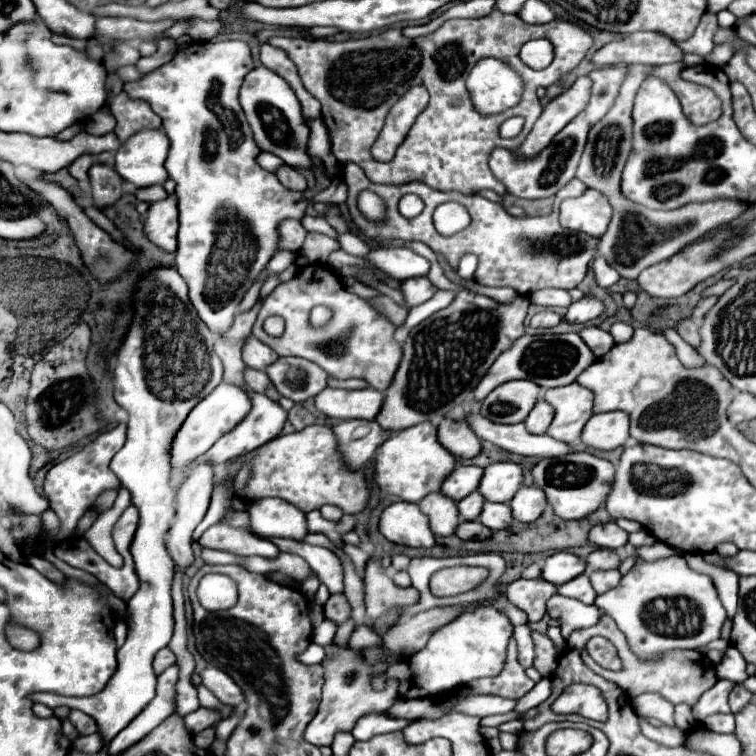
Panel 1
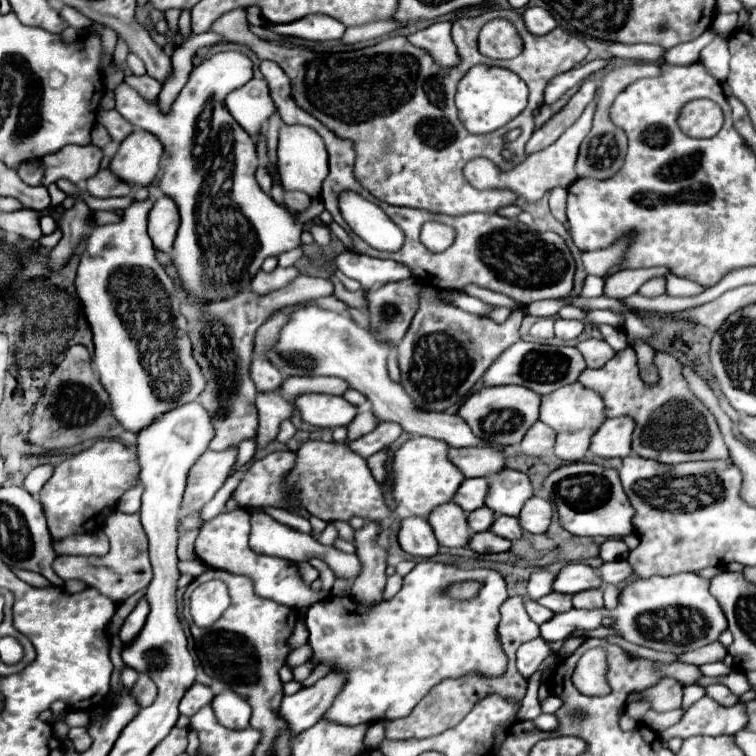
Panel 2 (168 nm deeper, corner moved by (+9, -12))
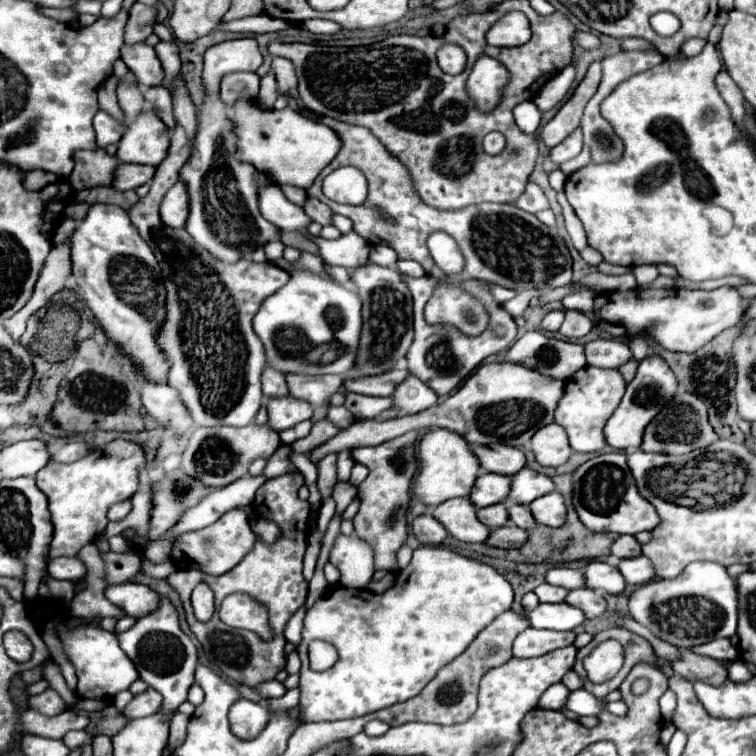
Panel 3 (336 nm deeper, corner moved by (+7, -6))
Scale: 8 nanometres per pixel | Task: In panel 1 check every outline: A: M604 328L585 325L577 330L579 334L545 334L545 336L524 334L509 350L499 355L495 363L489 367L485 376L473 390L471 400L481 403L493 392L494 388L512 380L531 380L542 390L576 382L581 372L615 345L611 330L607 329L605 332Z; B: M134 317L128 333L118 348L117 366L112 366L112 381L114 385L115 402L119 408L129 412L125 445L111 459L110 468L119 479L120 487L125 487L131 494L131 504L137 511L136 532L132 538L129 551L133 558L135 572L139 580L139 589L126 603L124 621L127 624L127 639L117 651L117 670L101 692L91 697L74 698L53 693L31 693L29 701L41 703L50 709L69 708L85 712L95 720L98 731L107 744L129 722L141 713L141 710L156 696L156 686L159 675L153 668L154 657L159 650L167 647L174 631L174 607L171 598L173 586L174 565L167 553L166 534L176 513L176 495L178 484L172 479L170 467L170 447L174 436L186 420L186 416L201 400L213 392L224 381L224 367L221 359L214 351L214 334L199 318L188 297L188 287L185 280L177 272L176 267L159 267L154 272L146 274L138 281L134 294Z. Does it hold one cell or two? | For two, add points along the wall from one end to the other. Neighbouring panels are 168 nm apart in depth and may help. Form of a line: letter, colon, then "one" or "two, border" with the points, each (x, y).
A: two, border (579, 334), (578, 336), (596, 357)
B: one

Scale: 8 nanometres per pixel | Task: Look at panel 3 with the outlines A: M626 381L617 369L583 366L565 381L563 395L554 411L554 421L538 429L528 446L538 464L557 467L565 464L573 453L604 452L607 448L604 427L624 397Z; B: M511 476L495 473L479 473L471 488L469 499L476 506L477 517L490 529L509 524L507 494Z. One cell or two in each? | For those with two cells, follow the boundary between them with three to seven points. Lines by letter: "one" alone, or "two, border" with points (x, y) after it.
A: two, border (554, 421), (565, 431), (569, 448), (573, 452)
B: two, border (506, 502), (500, 501), (477, 509)

